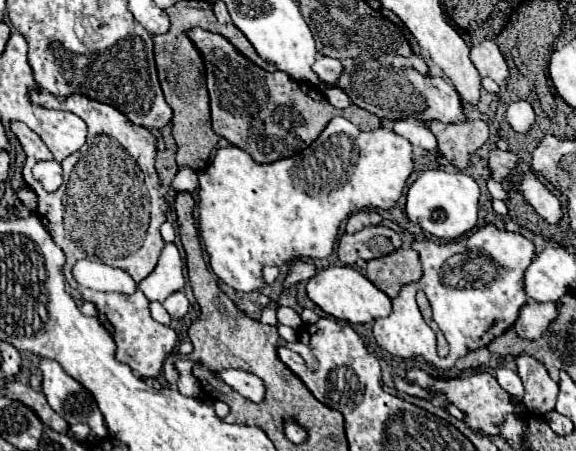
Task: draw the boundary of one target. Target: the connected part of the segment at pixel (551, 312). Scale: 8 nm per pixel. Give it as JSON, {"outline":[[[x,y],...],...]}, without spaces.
{"outline":[[[527,303],[521,307],[521,313],[515,321],[515,331],[525,339],[539,339],[543,331],[559,315],[559,303]]]}

